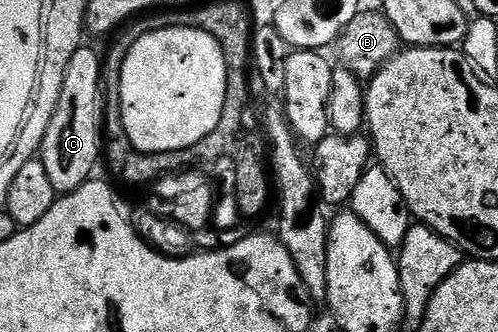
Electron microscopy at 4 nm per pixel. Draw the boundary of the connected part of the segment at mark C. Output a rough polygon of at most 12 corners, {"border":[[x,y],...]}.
{"border":[[72,54],[40,158],[60,194],[104,144],[104,60]]}

